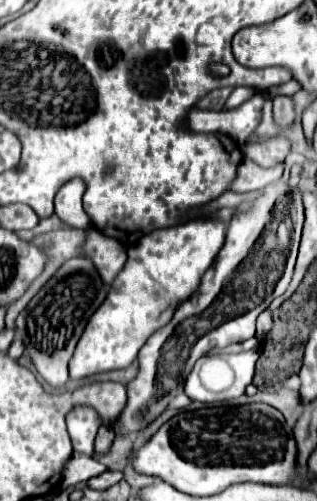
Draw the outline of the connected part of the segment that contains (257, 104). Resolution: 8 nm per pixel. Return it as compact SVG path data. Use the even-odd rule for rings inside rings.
M255 94L253 100L247 100L235 110L221 112L205 112L193 108L189 112L189 130L193 132L221 132L237 140L239 144L247 144L249 136L261 124L261 110L265 104L265 96Z

